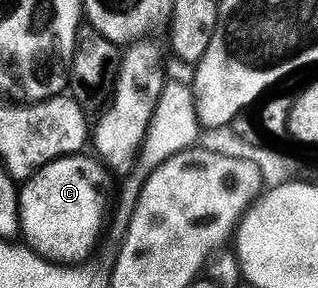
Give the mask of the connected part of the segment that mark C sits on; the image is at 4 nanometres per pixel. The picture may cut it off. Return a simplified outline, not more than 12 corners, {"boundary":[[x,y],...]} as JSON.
{"boundary":[[87,153],[20,189],[32,253],[76,264],[106,230],[104,174]]}

